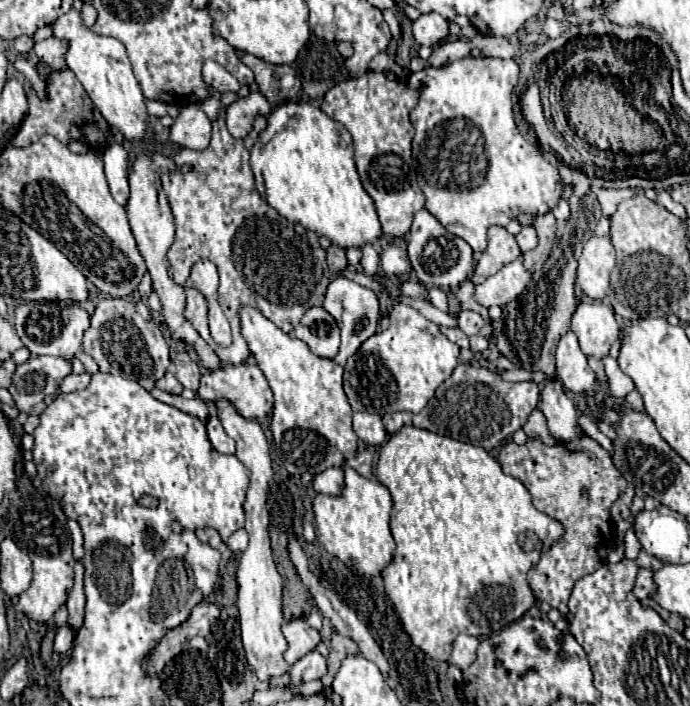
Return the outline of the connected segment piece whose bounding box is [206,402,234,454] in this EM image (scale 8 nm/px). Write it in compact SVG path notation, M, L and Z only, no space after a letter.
M208 402L208 408L210 408L210 416L206 422L206 430L208 430L208 438L210 438L212 446L222 454L234 454L234 440L224 432L224 428L216 416L214 404Z

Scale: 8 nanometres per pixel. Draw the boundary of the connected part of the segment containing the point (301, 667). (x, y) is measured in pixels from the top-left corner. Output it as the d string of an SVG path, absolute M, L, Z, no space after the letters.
M308 652L304 658L300 658L294 666L290 666L290 676L292 682L310 682L310 680L320 680L326 674L326 658L322 654Z

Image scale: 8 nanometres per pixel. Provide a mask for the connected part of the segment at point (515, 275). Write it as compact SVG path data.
M518 258L478 284L474 288L474 298L484 308L490 308L494 304L502 308L506 306L506 302L518 298L524 292L530 278L530 272L524 270L522 260Z

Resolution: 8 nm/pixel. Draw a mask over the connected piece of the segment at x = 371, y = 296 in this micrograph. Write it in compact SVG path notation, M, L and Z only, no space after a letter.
M334 278L328 286L328 292L326 292L326 300L324 300L324 310L334 316L340 332L342 332L342 344L340 344L340 350L336 354L336 362L338 364L346 364L346 360L360 348L360 344L364 340L368 340L372 334L378 332L378 320L380 320L380 308L378 308L378 298L372 290L368 290L366 286L360 286L356 284L354 280L348 280L348 278Z

